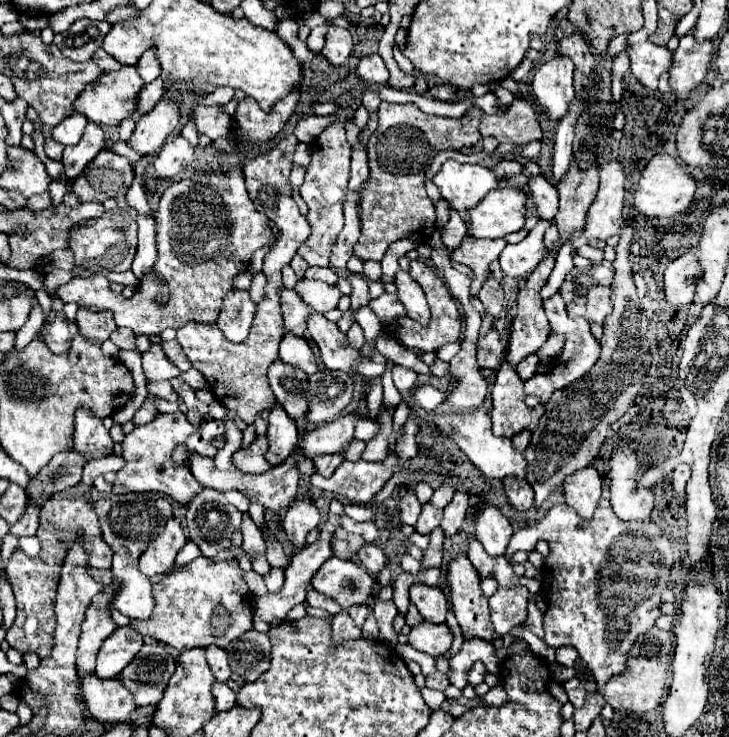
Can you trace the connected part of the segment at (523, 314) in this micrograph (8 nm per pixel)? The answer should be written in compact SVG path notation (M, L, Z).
M551 256L543 258L543 262L533 270L533 274L525 280L525 284L523 284L521 290L519 290L519 296L517 296L517 316L513 318L511 338L509 338L509 346L507 346L507 362L509 362L513 368L515 368L517 362L521 362L525 356L537 352L537 350L545 344L545 340L547 340L547 336L549 336L549 332L551 332L549 322L547 322L547 318L545 318L545 312L543 312L543 302L541 302L539 290L541 290L541 286L547 282L553 266L555 266L555 260L553 260Z

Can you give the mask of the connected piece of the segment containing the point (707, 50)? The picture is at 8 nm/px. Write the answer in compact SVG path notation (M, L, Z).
M693 28L681 38L679 48L673 52L673 68L669 70L671 86L677 96L687 98L689 92L703 82L713 48L713 42L697 42L693 38Z

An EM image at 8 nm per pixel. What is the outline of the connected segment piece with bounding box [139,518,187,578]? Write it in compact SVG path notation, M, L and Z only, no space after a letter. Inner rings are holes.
M169 518L169 522L165 522L165 530L153 542L149 542L147 550L139 558L139 570L149 578L171 572L175 564L175 556L185 542L187 538L181 530L179 520Z

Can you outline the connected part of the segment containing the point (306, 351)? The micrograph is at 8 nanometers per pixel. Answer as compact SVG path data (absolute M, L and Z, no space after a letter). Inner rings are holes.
M285 334L281 344L279 344L279 358L285 364L291 364L295 368L305 370L307 374L315 374L317 372L317 360L313 350L309 348L307 340L303 336L295 336L295 334Z

